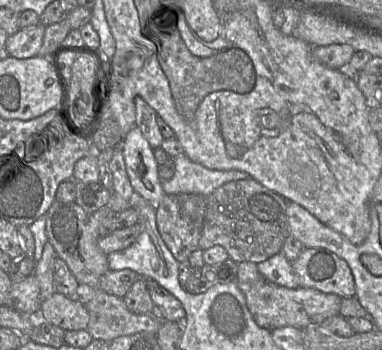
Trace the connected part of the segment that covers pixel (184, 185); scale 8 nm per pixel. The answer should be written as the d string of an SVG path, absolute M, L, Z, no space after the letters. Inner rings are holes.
M184 153L174 158L175 173L167 181L162 181L165 194L199 194L209 196L218 187L234 180L251 178L238 170L212 170L193 162Z

